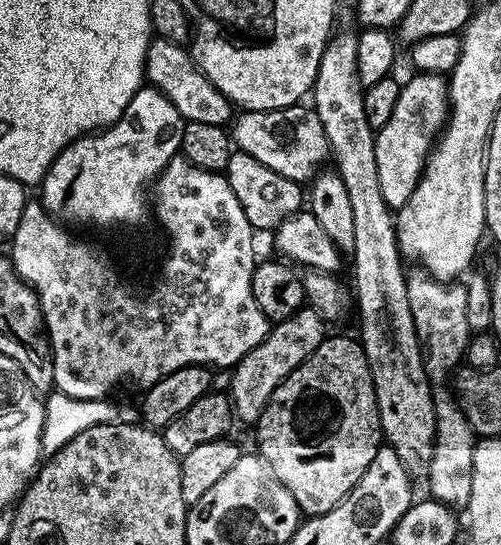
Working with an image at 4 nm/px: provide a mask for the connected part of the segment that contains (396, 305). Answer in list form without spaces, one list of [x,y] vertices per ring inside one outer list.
[[[339,32],[323,50],[311,89],[311,107],[319,114],[319,122],[323,122],[332,163],[337,163],[335,171],[343,178],[343,186],[347,186],[347,198],[351,198],[355,222],[351,292],[355,297],[355,310],[357,308],[361,314],[359,343],[371,370],[381,430],[388,447],[399,454],[399,462],[403,462],[410,477],[425,478],[429,474],[435,442],[435,393],[429,389],[431,381],[425,371],[425,358],[411,318],[407,268],[404,268],[401,248],[397,245],[395,212],[383,198],[383,190],[379,190],[375,129],[369,125],[367,113],[363,111],[365,93],[357,73],[358,33]]]

